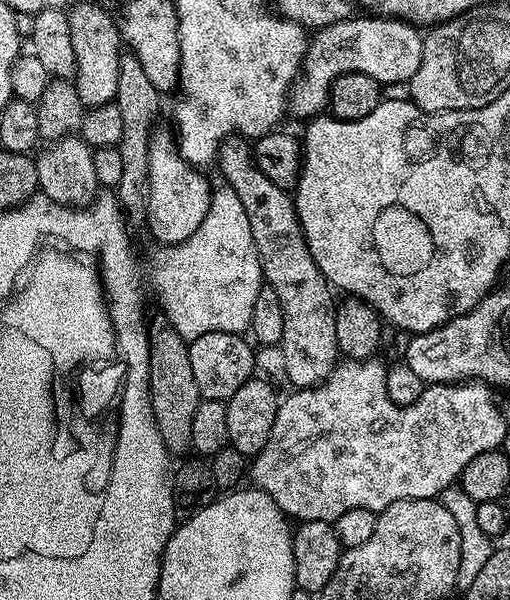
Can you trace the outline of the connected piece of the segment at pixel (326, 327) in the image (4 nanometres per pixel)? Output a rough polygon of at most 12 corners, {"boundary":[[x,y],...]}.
{"boundary":[[251,144],[216,167],[244,204],[284,308],[282,367],[317,387],[340,359],[336,298],[294,208]]}

